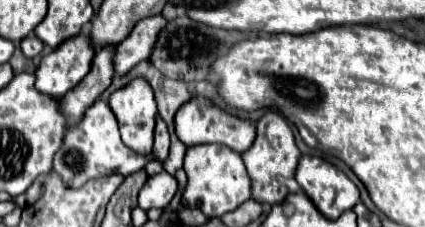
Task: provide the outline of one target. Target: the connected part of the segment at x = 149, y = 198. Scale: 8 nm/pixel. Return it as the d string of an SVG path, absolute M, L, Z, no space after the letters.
M161 171L161 173L149 177L147 183L141 187L139 207L145 211L151 207L165 209L169 205L169 201L173 199L175 191L177 191L177 179L173 175L169 175L167 171Z

